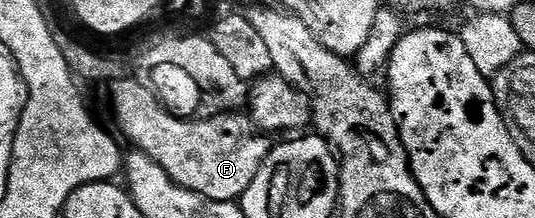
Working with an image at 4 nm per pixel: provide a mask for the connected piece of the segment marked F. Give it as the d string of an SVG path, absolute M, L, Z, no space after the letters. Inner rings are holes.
M138 79L112 80L109 88L118 135L123 135L134 151L143 152L161 166L178 188L196 192L213 202L238 201L271 153L272 137L260 132L250 115L233 111L206 118L180 118L171 115L150 87Z

